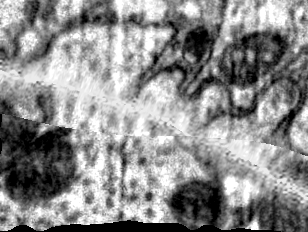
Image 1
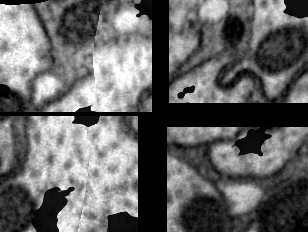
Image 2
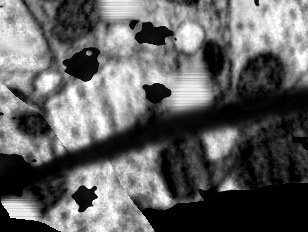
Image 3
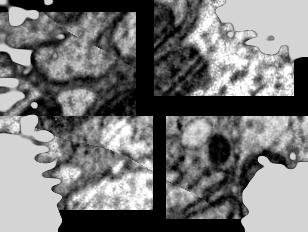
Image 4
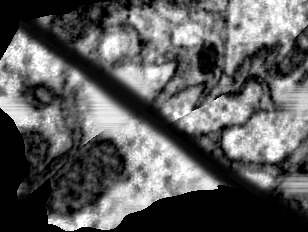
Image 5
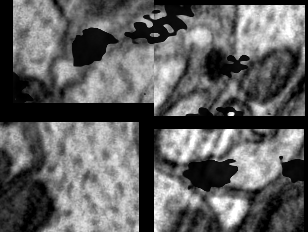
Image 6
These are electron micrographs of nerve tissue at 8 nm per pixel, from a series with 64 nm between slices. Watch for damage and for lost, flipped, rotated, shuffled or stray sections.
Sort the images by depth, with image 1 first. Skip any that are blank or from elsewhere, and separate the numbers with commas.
1, 6, 5, 2, 3, 4

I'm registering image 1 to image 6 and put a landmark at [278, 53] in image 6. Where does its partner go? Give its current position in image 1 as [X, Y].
[265, 39]

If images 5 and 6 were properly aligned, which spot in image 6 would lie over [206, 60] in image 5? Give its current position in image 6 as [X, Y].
[215, 65]

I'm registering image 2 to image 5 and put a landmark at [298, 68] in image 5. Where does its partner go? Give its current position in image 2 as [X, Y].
[290, 67]

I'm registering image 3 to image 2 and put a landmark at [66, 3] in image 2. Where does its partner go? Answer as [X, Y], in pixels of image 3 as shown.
[58, 0]

